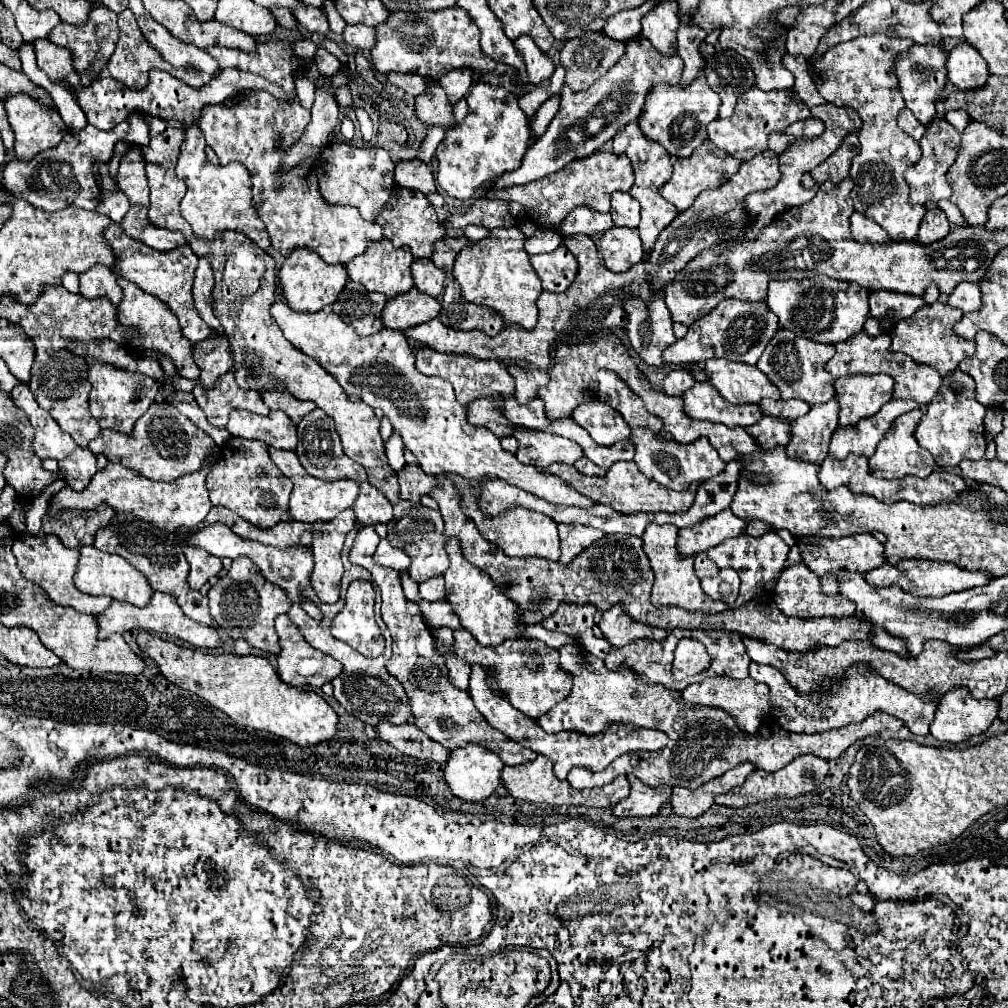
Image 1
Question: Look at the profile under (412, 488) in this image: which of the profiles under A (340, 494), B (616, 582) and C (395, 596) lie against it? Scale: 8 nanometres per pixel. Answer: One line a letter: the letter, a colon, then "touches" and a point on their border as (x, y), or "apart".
A: apart
B: touches (433, 487)
C: apart

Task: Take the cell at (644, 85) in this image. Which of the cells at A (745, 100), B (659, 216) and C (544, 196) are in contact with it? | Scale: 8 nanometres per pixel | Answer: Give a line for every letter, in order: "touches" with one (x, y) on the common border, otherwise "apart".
A: apart
B: touches (624, 127)
C: touches (546, 175)

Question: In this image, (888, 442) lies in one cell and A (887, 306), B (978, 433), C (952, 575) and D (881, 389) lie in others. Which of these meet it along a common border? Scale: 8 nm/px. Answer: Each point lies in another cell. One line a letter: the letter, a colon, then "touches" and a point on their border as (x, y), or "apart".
A: apart
B: touches (918, 443)
C: apart
D: apart

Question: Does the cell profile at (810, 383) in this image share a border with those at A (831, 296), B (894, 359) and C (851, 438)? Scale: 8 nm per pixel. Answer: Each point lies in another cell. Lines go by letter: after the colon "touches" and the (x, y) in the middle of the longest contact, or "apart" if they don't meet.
A: touches (806, 337)
B: touches (828, 361)
C: apart

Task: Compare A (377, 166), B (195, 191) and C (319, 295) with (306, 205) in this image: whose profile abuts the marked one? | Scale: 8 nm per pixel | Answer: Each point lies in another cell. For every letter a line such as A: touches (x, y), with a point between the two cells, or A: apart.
A: touches (334, 203)
B: touches (251, 196)
C: touches (317, 253)

